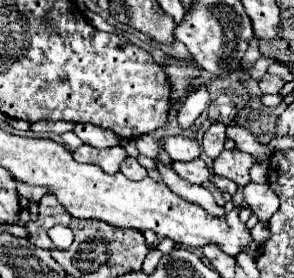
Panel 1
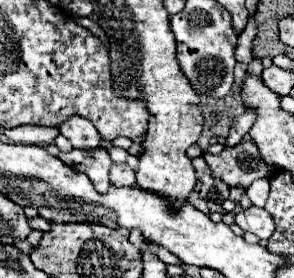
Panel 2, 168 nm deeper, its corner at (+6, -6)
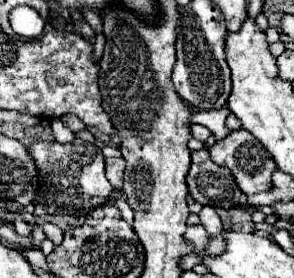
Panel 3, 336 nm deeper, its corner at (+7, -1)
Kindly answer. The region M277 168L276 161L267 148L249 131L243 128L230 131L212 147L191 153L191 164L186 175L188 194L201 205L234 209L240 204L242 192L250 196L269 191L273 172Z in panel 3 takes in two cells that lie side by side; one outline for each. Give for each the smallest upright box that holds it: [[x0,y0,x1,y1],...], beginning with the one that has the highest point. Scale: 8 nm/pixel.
[[208,128,278,196],[186,148,242,210]]

